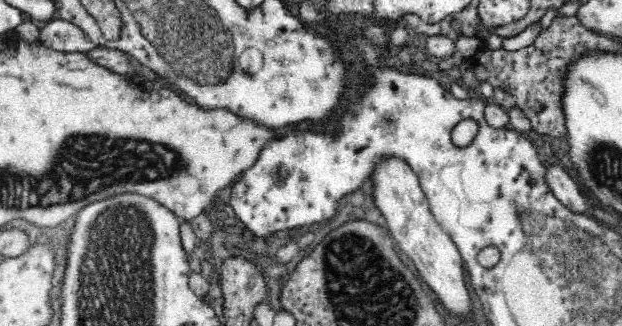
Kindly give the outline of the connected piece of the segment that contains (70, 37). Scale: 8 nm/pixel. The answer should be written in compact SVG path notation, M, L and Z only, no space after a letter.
M63 19L47 21L47 25L43 25L43 29L40 32L39 41L54 51L91 51L96 47L87 42L86 36L82 34L81 29L77 28L77 25L73 25Z

